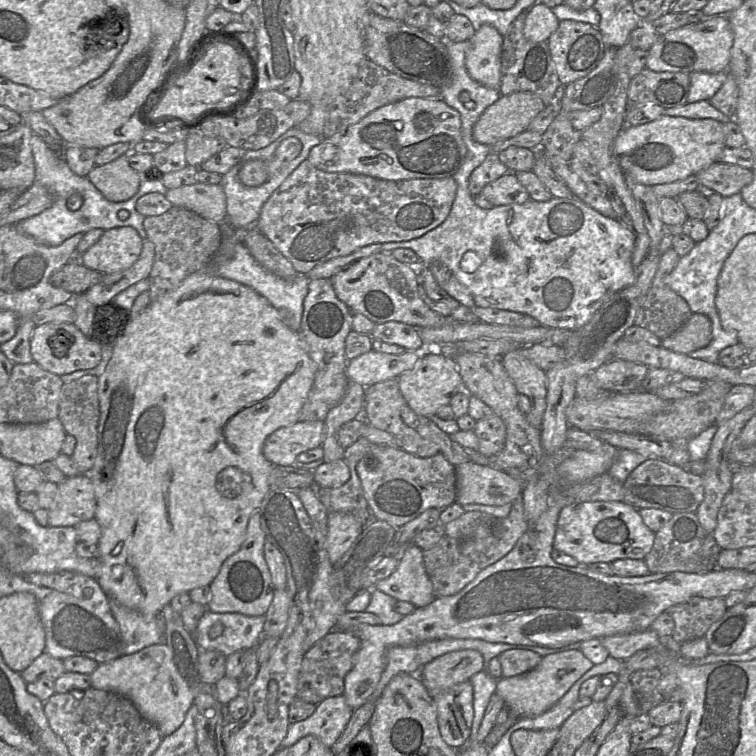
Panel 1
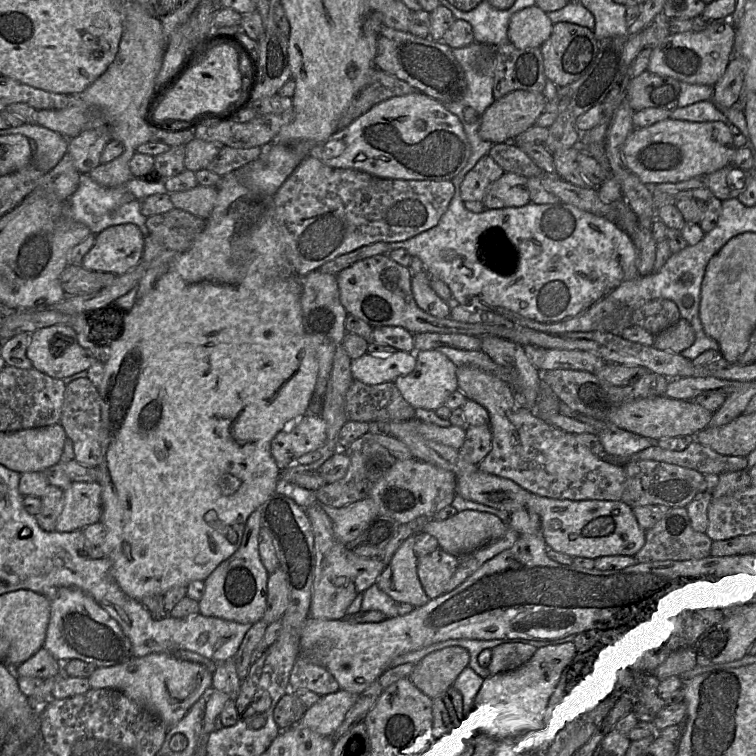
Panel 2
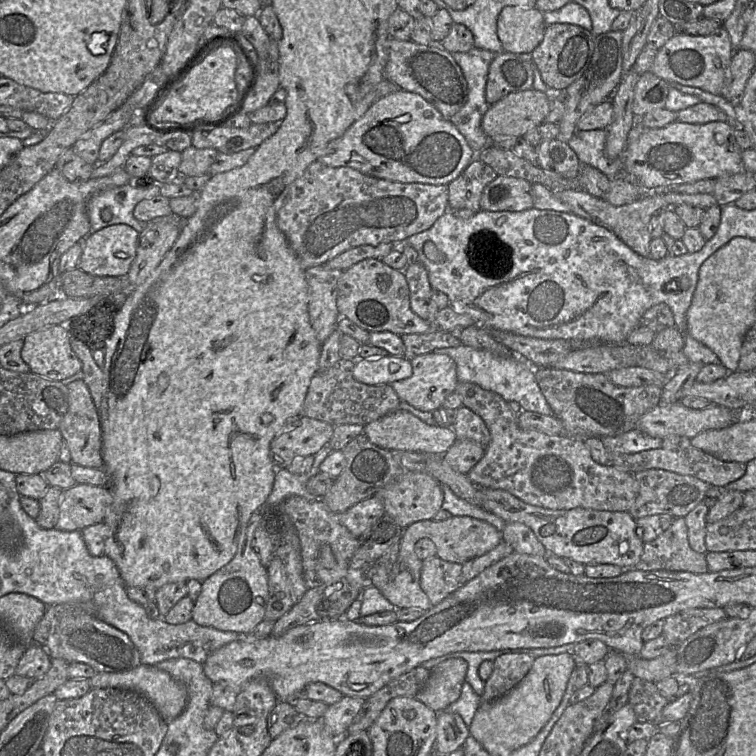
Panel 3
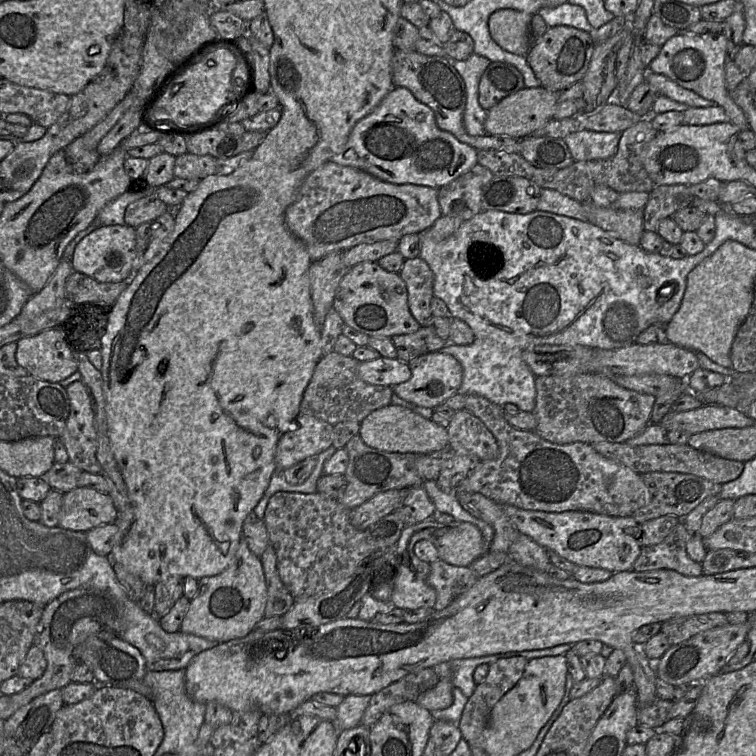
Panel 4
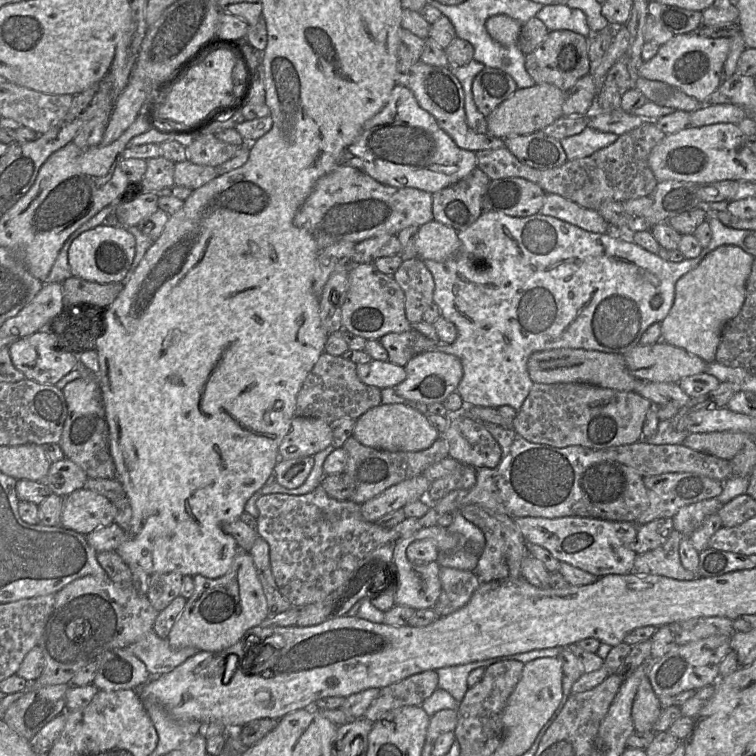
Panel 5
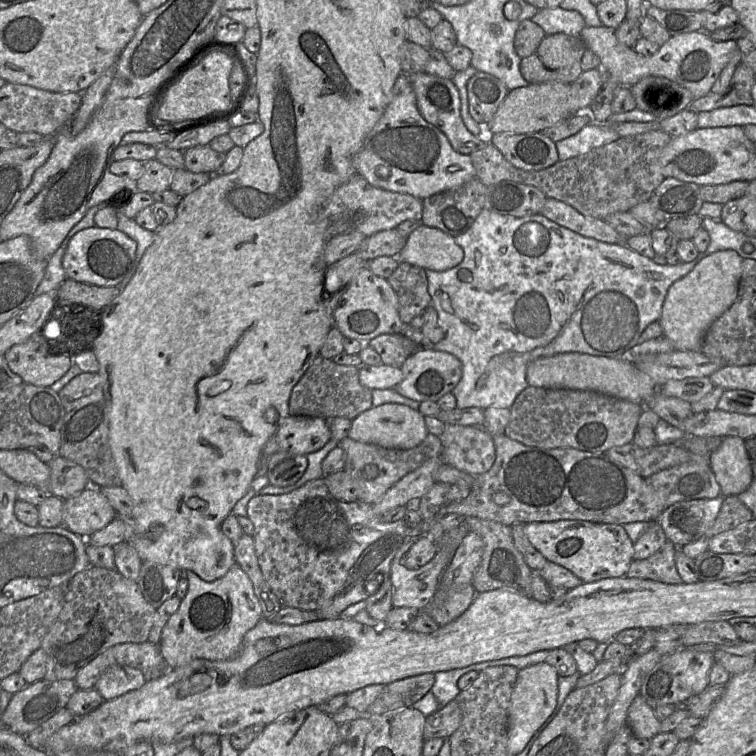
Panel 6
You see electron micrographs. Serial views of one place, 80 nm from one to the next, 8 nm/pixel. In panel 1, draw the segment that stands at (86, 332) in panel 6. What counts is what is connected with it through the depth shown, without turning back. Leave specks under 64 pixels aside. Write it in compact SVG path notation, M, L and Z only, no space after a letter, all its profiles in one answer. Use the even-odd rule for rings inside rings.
M113 302L96 306L91 339L101 346L110 346L122 334L132 318L130 310Z

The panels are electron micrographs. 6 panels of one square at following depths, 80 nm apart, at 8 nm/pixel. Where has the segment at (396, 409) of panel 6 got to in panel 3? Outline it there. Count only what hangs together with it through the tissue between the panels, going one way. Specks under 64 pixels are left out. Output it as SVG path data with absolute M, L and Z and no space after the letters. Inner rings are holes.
M399 409L364 425L363 434L375 445L389 450L445 454L458 440L451 427L429 425L410 412Z

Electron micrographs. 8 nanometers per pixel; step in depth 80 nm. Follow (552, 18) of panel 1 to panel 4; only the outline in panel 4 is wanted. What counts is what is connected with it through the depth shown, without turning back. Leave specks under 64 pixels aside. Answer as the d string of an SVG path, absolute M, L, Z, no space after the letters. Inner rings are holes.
M500 9L490 15L488 29L493 40L505 51L526 56L533 40L530 33L532 15L514 9Z

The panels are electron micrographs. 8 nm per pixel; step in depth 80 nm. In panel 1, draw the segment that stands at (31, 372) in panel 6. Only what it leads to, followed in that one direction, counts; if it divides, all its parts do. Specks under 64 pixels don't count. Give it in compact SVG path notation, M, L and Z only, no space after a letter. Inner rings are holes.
M46 323L36 326L31 334L30 353L33 362L58 376L96 367L102 359L102 346L85 336L74 323Z

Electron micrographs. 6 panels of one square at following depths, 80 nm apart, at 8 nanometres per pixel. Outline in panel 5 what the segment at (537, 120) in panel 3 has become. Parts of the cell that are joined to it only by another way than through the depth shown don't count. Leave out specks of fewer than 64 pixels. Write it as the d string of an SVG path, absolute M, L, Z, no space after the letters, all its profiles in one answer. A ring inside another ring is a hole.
M535 84L532 87L517 89L487 117L487 133L507 138L542 131L563 116L564 91L549 84Z

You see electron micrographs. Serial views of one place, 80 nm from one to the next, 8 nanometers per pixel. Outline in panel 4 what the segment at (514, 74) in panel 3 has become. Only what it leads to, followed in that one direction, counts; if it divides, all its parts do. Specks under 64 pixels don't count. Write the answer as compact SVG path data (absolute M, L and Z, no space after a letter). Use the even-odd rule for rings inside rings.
M491 62L479 81L478 101L489 111L505 97L525 88L524 78L513 65Z

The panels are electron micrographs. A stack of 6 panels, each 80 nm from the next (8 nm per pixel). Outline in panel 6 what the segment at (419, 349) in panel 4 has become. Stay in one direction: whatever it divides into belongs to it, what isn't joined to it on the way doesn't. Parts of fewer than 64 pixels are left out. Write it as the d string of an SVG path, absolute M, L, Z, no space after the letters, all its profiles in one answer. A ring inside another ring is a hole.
M387 333L372 338L368 344L380 355L384 364L400 367L419 347L400 333Z

